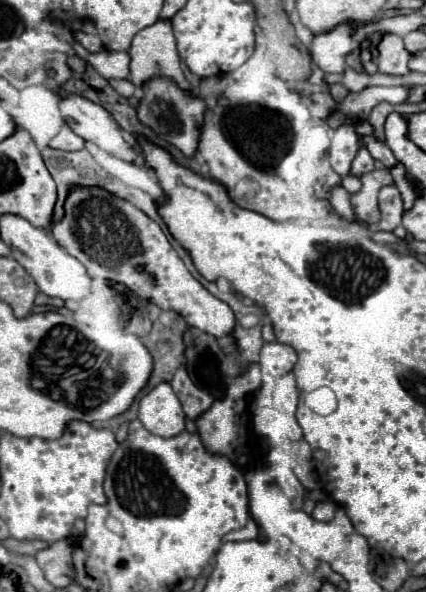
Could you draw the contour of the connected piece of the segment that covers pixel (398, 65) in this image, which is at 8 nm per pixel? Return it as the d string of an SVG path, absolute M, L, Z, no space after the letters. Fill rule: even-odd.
M383 33L379 45L377 45L377 71L387 75L407 75L407 61L409 53L403 45L403 39L393 33Z

